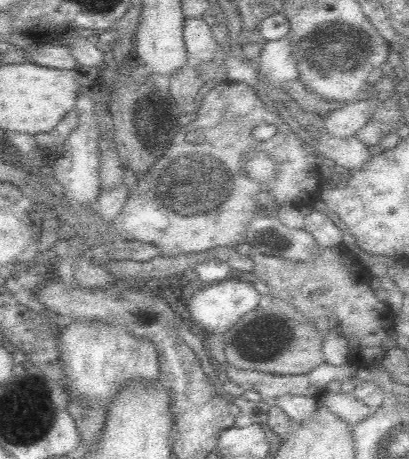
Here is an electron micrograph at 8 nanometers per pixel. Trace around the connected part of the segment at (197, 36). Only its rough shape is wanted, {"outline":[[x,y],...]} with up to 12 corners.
{"outline":[[186,18],[184,42],[194,64],[212,62],[214,18]]}

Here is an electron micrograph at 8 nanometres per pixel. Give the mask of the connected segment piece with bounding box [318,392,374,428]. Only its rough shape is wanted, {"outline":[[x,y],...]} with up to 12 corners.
{"outline":[[322,394],[318,406],[346,420],[350,428],[370,416],[374,408],[352,396]]}

